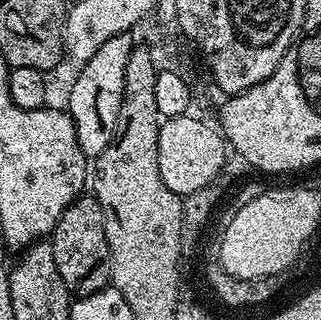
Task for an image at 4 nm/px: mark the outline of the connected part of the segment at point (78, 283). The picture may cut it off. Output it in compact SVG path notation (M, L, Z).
M81 196L74 199L56 221L50 241L54 264L58 264L58 272L62 272L62 280L69 294L76 298L90 296L90 292L98 292L102 287L109 285L112 276L110 244L106 244L102 204L98 204L96 197Z

